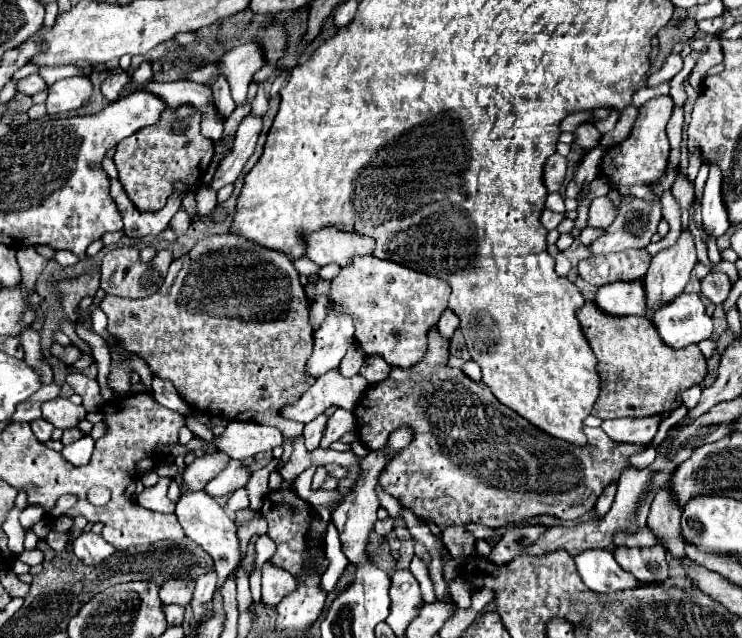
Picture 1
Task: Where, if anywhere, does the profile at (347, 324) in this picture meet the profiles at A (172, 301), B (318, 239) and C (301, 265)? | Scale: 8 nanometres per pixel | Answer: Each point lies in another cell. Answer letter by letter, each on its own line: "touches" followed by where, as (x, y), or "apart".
A: touches (308, 358)
B: apart
C: apart

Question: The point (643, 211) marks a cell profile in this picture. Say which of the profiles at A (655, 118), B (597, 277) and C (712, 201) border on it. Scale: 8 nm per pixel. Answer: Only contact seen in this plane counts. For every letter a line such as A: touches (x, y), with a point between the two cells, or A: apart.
A: touches (661, 175)
B: touches (618, 251)
C: apart

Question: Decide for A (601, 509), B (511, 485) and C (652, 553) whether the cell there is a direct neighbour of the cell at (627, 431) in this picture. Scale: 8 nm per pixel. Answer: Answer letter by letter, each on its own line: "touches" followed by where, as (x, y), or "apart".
A: apart
B: touches (619, 442)
C: apart

